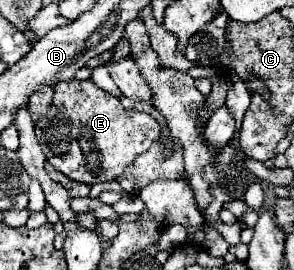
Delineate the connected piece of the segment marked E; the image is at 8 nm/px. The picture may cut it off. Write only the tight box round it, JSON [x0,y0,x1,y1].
[35,80,161,186]

